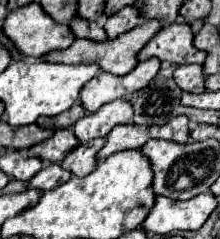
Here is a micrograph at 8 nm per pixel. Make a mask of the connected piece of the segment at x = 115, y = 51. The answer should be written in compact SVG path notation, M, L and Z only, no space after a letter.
M144 20L140 26L132 28L130 32L124 32L122 36L118 36L118 40L104 40L104 42L94 42L94 40L74 40L72 46L68 46L66 50L54 50L48 52L44 58L50 62L62 62L62 64L90 64L96 62L102 66L102 70L122 76L128 74L136 68L138 64L138 52L142 46L146 46L146 42L160 30L160 22L158 20Z

